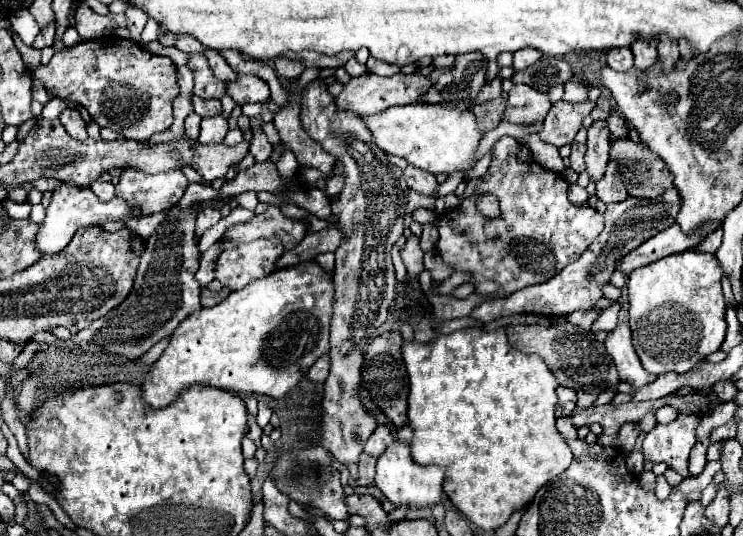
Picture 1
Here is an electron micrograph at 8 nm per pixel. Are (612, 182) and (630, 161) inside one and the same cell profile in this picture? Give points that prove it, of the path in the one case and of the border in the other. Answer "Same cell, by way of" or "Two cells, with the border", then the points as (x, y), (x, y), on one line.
Two cells, with the border (610, 159), (615, 159), (616, 161), (619, 161), (623, 182), (626, 183), (629, 197)

